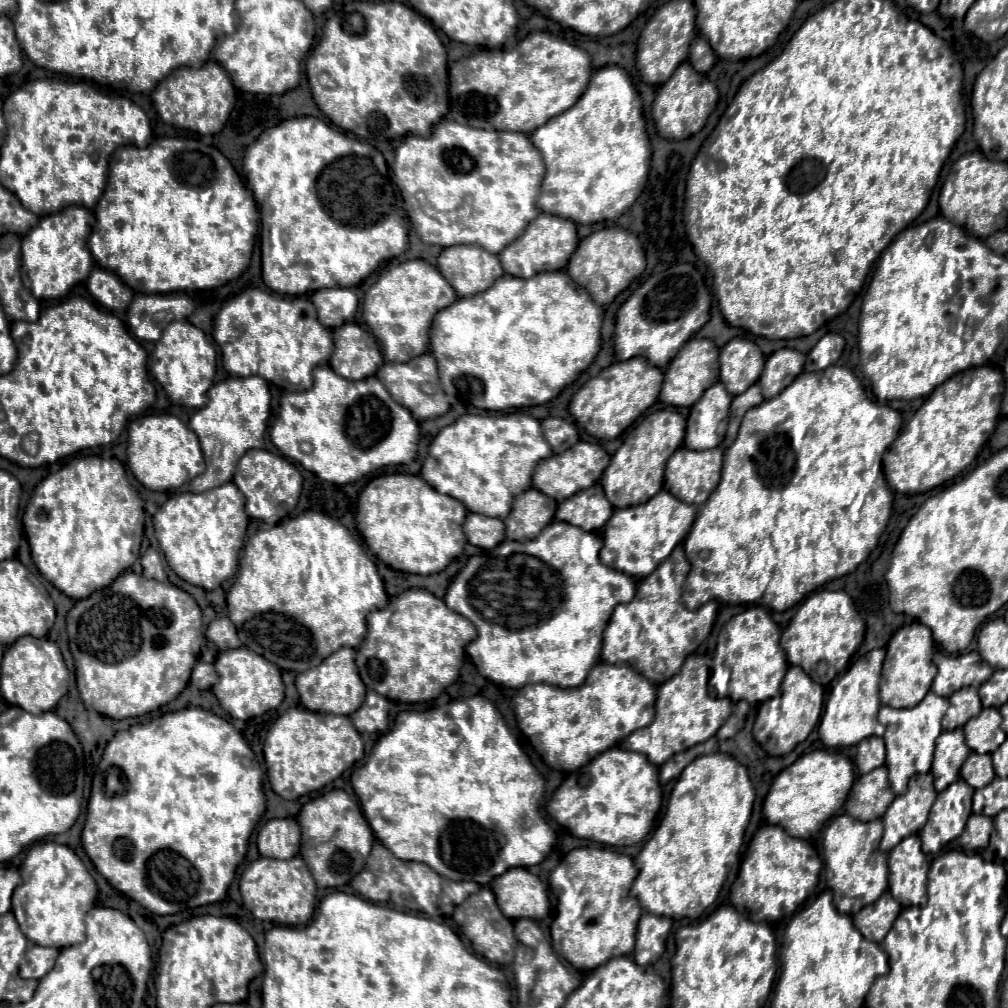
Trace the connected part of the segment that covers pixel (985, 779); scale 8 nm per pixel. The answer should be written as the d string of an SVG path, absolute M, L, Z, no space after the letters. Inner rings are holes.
M970 752L966 762L962 764L960 776L972 786L972 788L984 788L992 782L994 768L992 768L992 756L990 754L976 754Z

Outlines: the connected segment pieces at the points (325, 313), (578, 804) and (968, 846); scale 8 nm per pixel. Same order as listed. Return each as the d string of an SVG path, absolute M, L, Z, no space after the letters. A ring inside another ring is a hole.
M322 288L310 296L318 310L318 320L326 328L338 328L354 318L358 298L350 288Z
M610 748L560 784L546 810L576 838L606 846L632 846L642 842L650 832L660 802L658 768L646 756L640 756L640 752Z
M972 814L968 818L968 824L966 824L962 836L957 839L958 846L965 852L982 850L988 846L988 838L990 838L992 830L994 830L992 818Z

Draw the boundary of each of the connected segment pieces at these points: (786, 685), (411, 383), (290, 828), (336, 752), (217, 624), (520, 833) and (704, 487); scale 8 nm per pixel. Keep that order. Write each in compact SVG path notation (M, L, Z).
M790 666L782 686L780 694L772 700L766 700L758 708L758 716L754 722L754 738L756 742L766 750L770 756L784 756L792 752L800 742L808 738L812 728L818 724L822 714L822 702L824 702L824 688L810 680L810 676L796 666Z
M422 354L418 358L412 358L410 362L404 364L396 364L396 362L386 362L376 376L380 378L380 382L388 388L390 396L404 408L408 408L414 416L414 420L422 422L428 418L438 418L442 414L448 412L450 403L448 402L440 380L438 380L438 370L436 370L436 358L432 354Z
M274 818L264 824L258 832L258 850L266 858L288 860L298 854L300 848L300 828L296 820Z
M302 706L284 712L268 730L264 742L264 760L268 766L270 786L286 800L296 800L308 792L324 788L362 756L362 738L348 716L310 712Z
M216 618L206 628L206 638L218 646L218 650L230 650L240 648L240 638L236 634L236 626L230 618Z
M472 696L472 698L464 698L464 700L452 700L446 706L438 706L438 708L430 708L430 710L408 710L408 712L400 712L396 716L394 728L384 734L372 748L370 758L366 760L364 766L358 768L358 772L352 772L352 786L356 792L356 774L358 774L358 798L364 810L364 816L370 824L370 828L374 830L376 838L394 852L394 856L398 856L400 860L416 860L416 862L424 862L430 868L434 868L438 874L450 878L450 880L472 880L478 884L488 884L492 878L504 874L508 868L514 866L532 866L532 864L540 864L548 852L554 846L556 834L550 828L550 824L544 820L544 816L540 814L540 798L544 796L544 786L546 780L540 776L540 772L534 768L534 764L530 762L530 758L526 756L526 752L520 748L520 744L512 738L506 722L502 720L502 716L496 712L494 704L490 700L486 700L484 696Z
M678 448L666 464L664 488L688 504L704 504L720 482L724 448L696 452Z

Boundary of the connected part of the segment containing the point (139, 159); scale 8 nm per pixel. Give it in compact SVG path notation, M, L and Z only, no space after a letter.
M156 138L150 146L138 148L138 146L124 146L116 148L110 160L108 170L108 184L102 194L102 198L96 204L96 220L98 230L90 236L90 252L100 268L108 268L110 272L116 272L124 284L128 284L138 294L166 294L166 292L196 292L196 290L210 290L224 286L230 280L236 280L244 268L250 264L252 251L259 233L260 214L252 192L244 186L244 182L238 182L238 174L230 160L214 146L202 144L194 138Z

